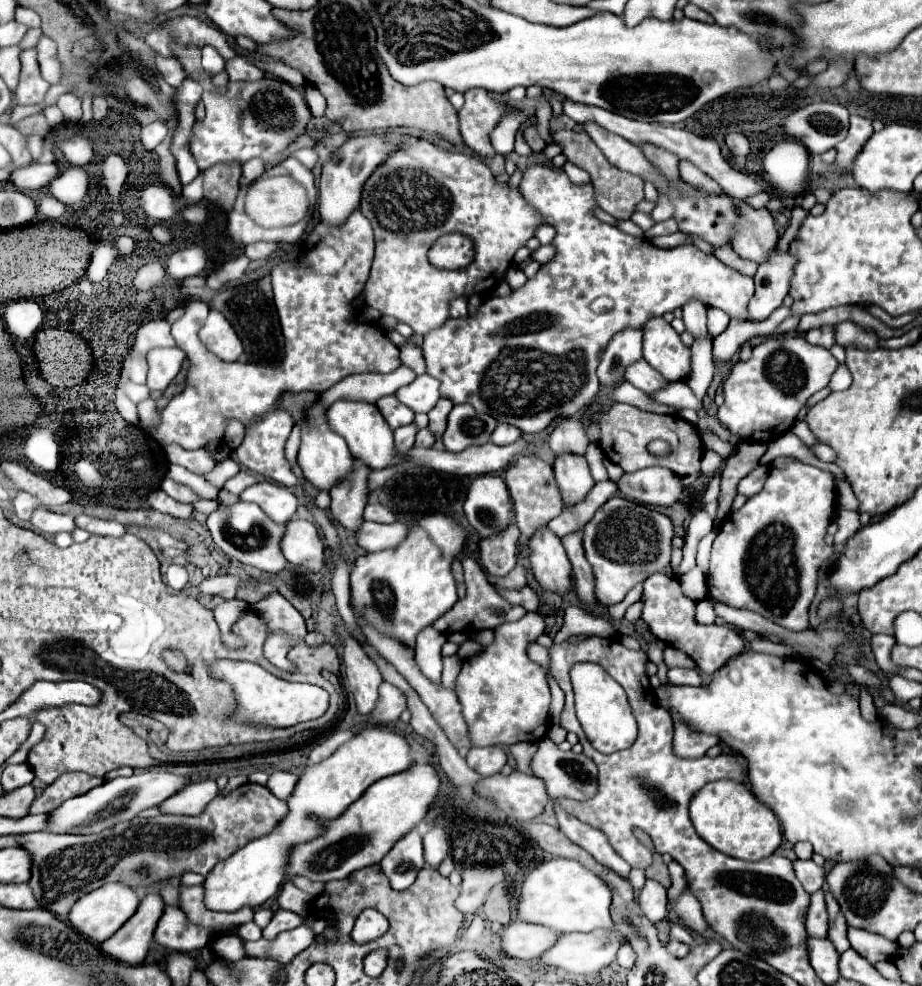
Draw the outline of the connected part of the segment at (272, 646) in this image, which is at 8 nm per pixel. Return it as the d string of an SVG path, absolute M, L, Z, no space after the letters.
M272 592L262 598L254 610L258 610L258 616L262 616L268 626L264 656L274 666L290 670L292 662L286 658L286 654L294 644L304 642L308 634L302 614L298 614L298 610L280 592Z

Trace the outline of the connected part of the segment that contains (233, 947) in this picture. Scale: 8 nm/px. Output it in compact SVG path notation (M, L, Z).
M220 936L210 944L210 948L220 948L220 958L228 962L234 962L246 956L240 936Z

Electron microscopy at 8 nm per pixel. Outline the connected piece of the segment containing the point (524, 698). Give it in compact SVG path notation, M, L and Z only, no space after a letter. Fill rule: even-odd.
M528 612L518 622L500 624L494 630L494 642L490 646L464 658L454 690L462 704L472 746L512 746L516 742L540 742L546 736L550 728L546 670L528 658L528 646L544 634L544 628L544 618L538 612Z

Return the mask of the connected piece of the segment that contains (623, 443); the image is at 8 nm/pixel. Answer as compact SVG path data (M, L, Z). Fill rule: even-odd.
M610 404L602 412L594 414L592 422L600 428L600 440L598 440L600 450L604 452L604 456L610 462L618 464L624 472L636 472L636 470L642 470L648 466L662 466L662 468L676 472L678 476L700 474L700 458L704 454L700 432L696 426L688 424L680 416L652 414L652 412L644 412L630 404ZM656 438L670 442L670 446L672 446L670 456L656 458L646 452L646 444Z

